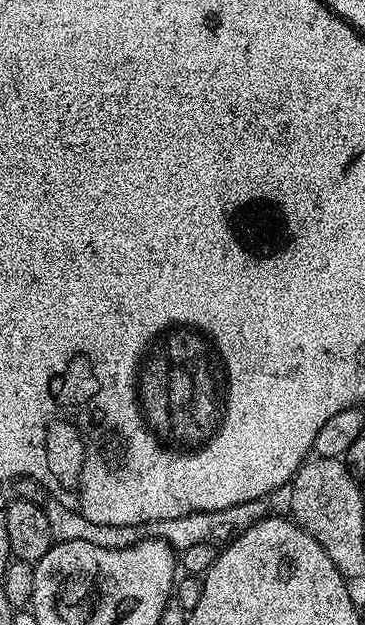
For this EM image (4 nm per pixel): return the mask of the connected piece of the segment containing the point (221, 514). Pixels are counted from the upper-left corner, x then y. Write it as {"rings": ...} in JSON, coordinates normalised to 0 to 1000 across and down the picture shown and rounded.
{"rings":[[[132,797],[115,806],[123,827],[134,827],[134,853],[142,864],[175,869],[178,866],[244,866],[244,872],[277,872],[277,878],[342,878],[353,872],[381,869],[405,859],[449,862],[482,883],[499,885],[529,872],[551,869],[619,870],[682,846],[710,830],[734,829],[745,822],[740,797],[660,802],[655,808],[627,808],[627,814],[584,814],[581,818],[532,818],[507,827],[463,827],[427,837],[364,840],[266,840],[266,834],[244,834],[244,827],[222,827],[222,821],[200,821],[189,808],[167,808],[167,802]]]}

